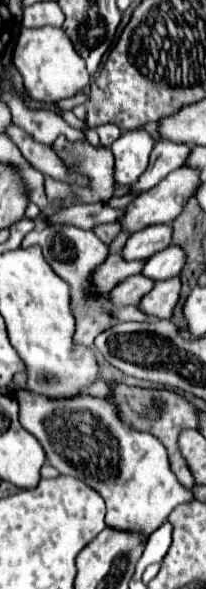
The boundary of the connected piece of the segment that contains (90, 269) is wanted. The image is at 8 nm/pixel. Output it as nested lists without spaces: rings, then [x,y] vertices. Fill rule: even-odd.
[[[58,224],[58,226],[46,226],[40,230],[34,230],[26,234],[22,240],[20,248],[28,248],[38,244],[42,248],[42,254],[50,268],[70,284],[70,296],[72,296],[72,314],[76,318],[76,340],[80,344],[92,346],[94,338],[102,334],[106,328],[114,326],[114,316],[110,316],[110,298],[108,294],[96,294],[92,292],[92,274],[96,272],[98,266],[104,264],[108,258],[108,246],[102,244],[94,232],[90,230],[80,230],[76,226],[68,224]]]

